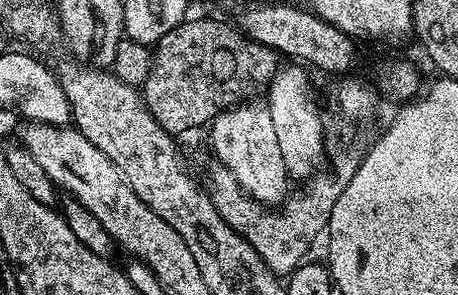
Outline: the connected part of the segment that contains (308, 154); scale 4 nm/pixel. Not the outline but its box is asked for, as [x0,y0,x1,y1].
[266,61,326,177]

